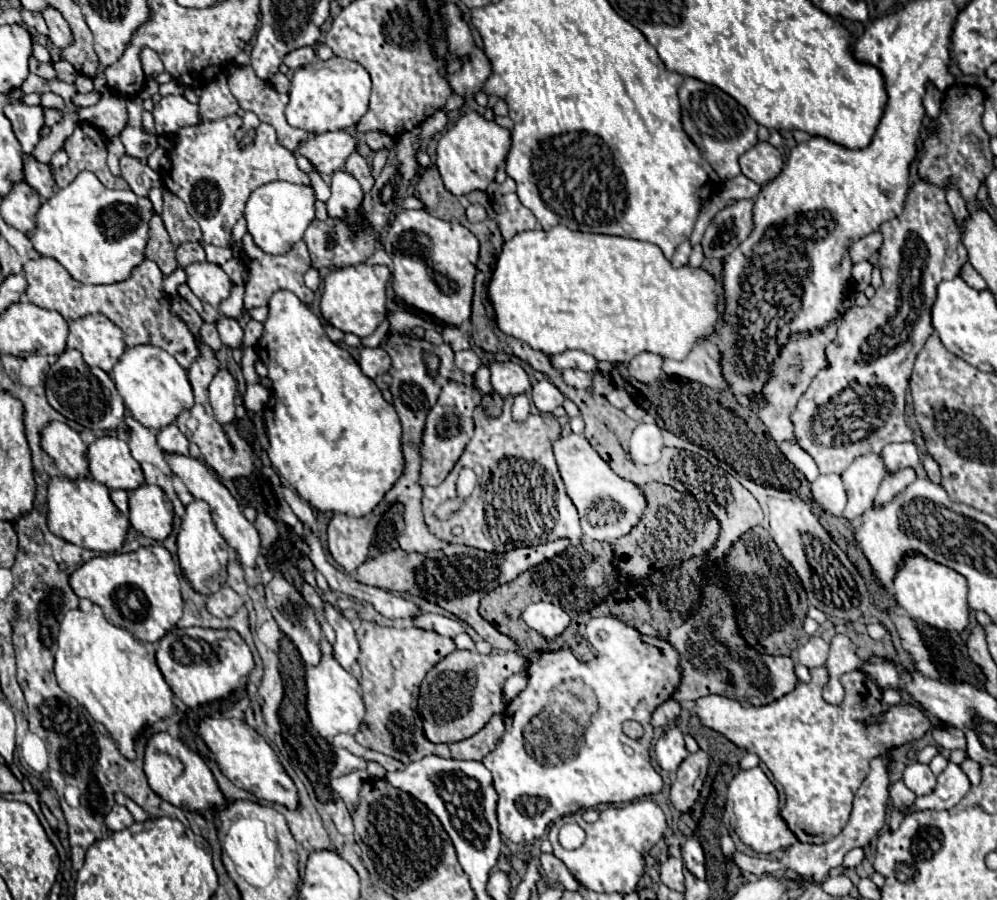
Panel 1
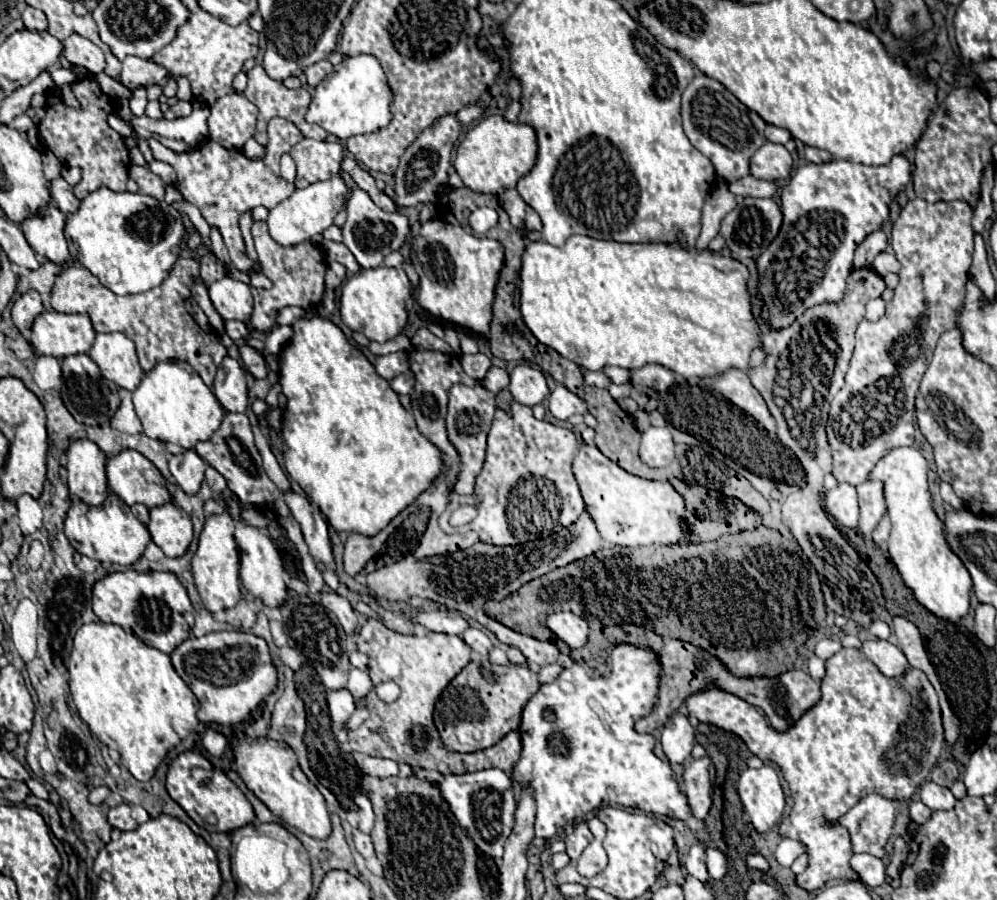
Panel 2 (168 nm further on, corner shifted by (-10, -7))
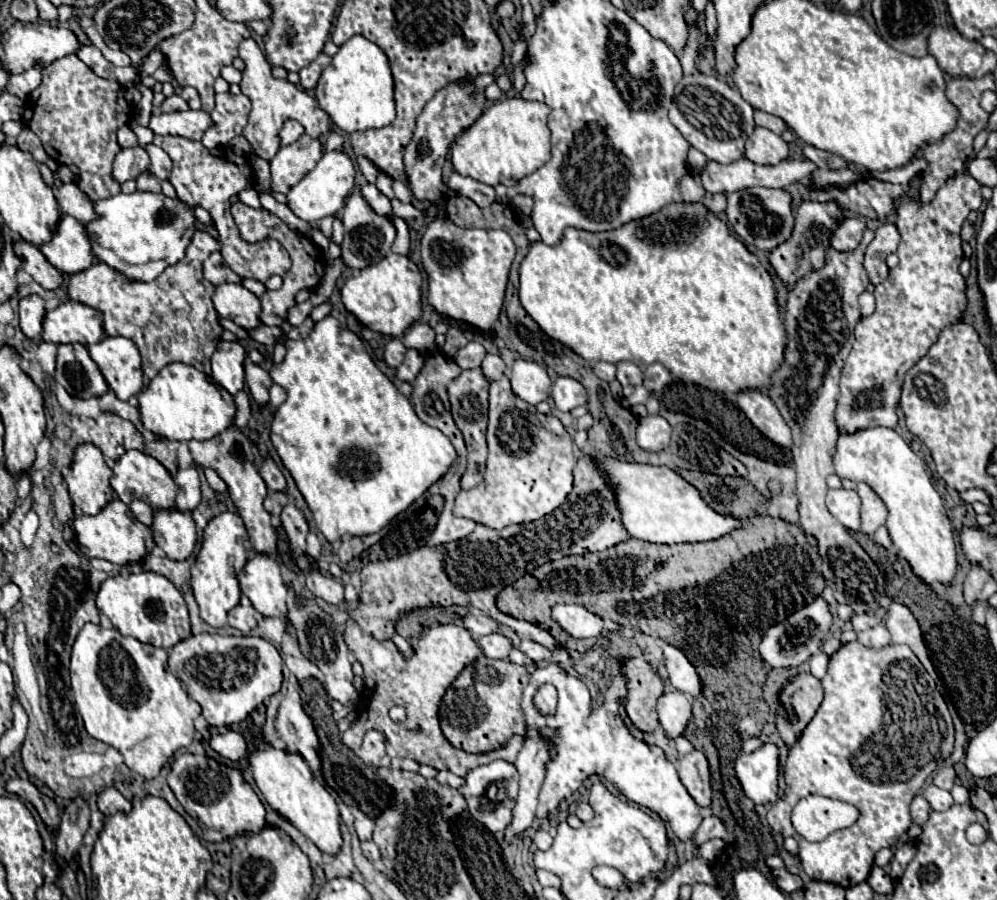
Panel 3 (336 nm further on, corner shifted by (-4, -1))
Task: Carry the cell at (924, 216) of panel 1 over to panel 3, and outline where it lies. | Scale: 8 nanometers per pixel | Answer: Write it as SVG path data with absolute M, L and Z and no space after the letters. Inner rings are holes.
M955 175L951 177L935 195L931 203L921 203L919 199L905 197L897 207L895 225L901 235L901 243L897 247L899 265L891 269L889 277L875 287L877 309L871 317L863 317L853 335L853 349L845 361L841 373L841 395L835 409L835 423L841 433L855 433L861 429L871 427L889 427L895 429L899 423L897 407L901 397L901 387L905 381L905 373L929 351L933 341L941 329L957 319L963 317L967 307L965 295L965 279L959 273L959 263L963 261L961 249L961 227L971 213L971 205L981 205L981 183L975 181L971 175Z

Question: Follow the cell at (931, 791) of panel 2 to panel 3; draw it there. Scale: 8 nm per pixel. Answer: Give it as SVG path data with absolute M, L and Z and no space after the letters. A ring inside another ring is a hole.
M927 785L923 789L923 797L929 801L929 805L935 809L935 811L945 811L953 805L953 797L949 791L945 789L939 789L935 785Z

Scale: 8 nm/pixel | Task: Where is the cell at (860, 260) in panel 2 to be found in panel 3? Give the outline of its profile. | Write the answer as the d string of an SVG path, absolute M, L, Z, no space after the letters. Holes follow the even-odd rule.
M847 217L845 221L841 221L837 233L833 233L833 249L841 251L841 253L849 253L855 251L857 245L861 243L865 231L865 221L859 217Z

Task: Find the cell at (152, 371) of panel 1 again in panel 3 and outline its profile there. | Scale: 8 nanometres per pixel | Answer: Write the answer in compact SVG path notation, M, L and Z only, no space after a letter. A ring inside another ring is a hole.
M185 363L165 365L149 381L149 385L137 393L137 401L139 401L139 415L143 427L169 441L211 439L217 433L225 431L231 419L235 417L233 397L225 393L225 389L215 385L211 377Z

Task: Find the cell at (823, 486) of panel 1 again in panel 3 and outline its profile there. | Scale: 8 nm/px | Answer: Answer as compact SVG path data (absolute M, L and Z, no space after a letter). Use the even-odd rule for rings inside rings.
M829 489L827 491L827 509L831 515L847 529L859 531L859 497L853 489Z

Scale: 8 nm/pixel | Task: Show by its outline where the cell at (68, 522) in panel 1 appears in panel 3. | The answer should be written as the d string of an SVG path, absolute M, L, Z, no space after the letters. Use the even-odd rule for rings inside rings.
M111 499L97 515L73 517L71 529L75 533L79 551L85 557L107 559L117 565L129 565L141 561L149 553L149 547L153 545L149 539L149 529L133 517L129 507L121 499Z

